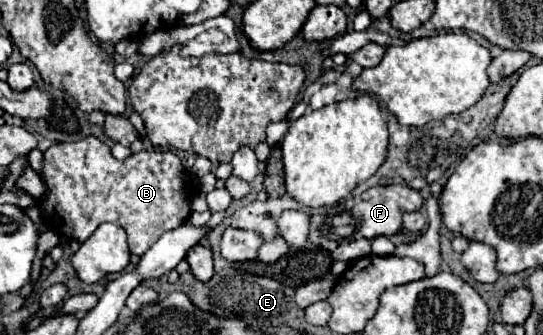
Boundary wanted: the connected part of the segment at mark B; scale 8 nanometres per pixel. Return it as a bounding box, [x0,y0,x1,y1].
[41,137,195,255]

